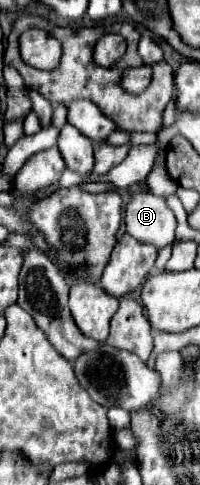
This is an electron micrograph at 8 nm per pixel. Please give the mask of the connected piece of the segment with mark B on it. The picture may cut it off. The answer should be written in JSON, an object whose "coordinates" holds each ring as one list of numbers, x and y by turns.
{"coordinates":[[133,192,125,206,125,230,141,242,163,248,175,238,175,216,165,198,151,192]]}

